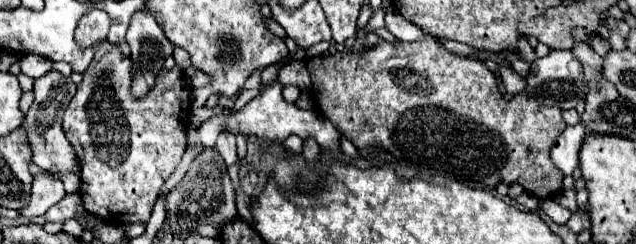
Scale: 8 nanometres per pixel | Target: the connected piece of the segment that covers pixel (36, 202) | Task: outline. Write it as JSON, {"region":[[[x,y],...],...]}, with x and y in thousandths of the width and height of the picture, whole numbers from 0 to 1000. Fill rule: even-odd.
{"region":[[[72,701],[52,730],[47,840],[35,857],[31,873],[35,889],[69,881],[82,840],[88,840],[101,807],[104,807],[104,783],[101,783],[101,750],[94,742],[94,725]]]}

